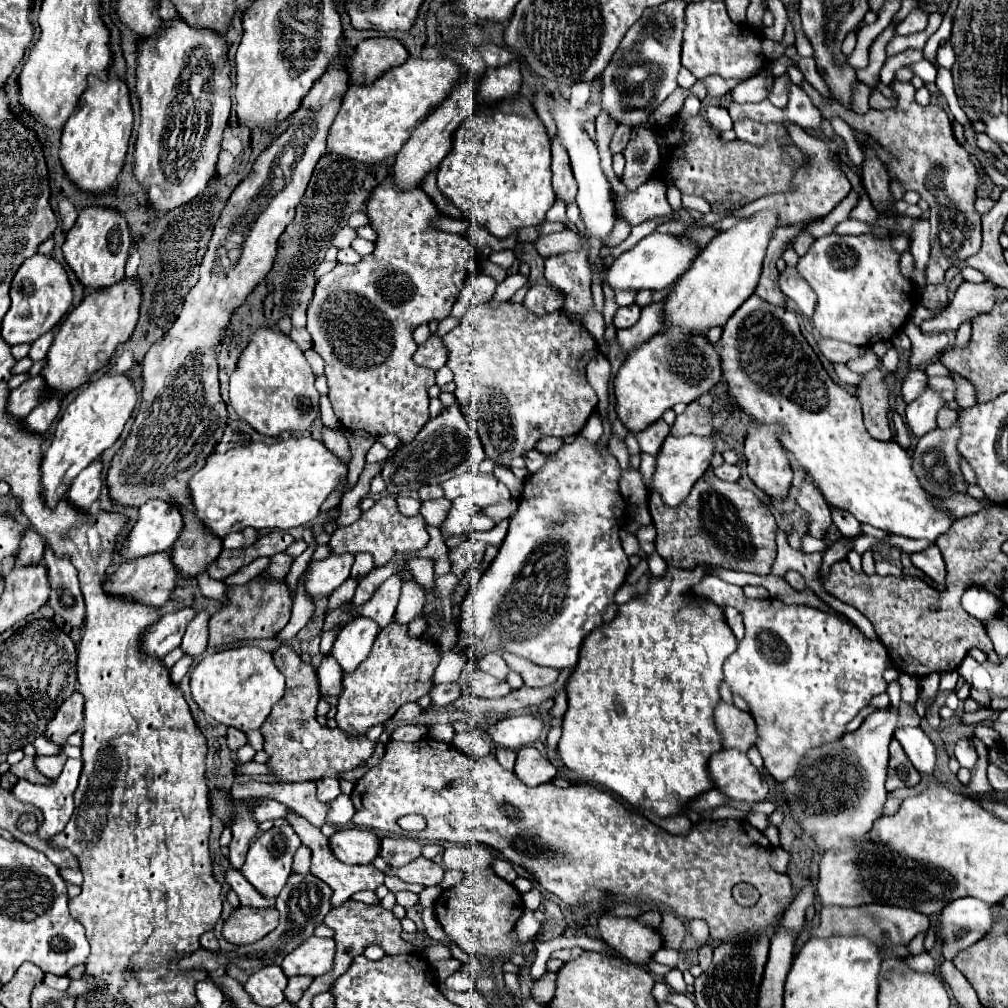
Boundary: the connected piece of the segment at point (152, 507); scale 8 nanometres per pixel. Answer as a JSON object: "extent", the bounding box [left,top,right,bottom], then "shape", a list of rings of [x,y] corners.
{"extent":[120,499,184,559],"shape":[[[162,499],[146,501],[140,507],[138,521],[120,551],[126,559],[138,559],[156,551],[168,551],[182,533],[184,519],[180,509]]]}

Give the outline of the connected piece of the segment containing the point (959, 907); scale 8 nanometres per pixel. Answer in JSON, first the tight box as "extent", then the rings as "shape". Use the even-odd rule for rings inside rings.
{"extent":[940,897,996,959],"shape":[[[962,897],[946,905],[940,915],[940,937],[944,941],[944,957],[952,959],[958,951],[968,949],[986,937],[996,923],[992,905],[974,897]]]}

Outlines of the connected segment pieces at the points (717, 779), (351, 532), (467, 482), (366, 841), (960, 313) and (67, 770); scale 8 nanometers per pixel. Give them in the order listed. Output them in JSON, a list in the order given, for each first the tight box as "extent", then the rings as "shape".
[{"extent":[708,749,768,801],"shape":[[[722,749],[708,761],[708,771],[716,787],[734,801],[764,801],[768,785],[760,771],[750,763],[748,755],[738,749]]]},{"extent":[328,497,430,567],"shape":[[[382,497],[374,503],[372,509],[364,511],[356,523],[336,529],[332,533],[332,539],[328,545],[332,547],[332,553],[368,551],[374,555],[376,567],[380,567],[380,565],[386,565],[396,551],[418,551],[418,549],[426,547],[426,543],[430,541],[430,535],[426,533],[424,525],[426,525],[426,521],[422,515],[404,517],[398,511],[398,505],[392,497]]]},{"extent":[440,473,510,509],"shape":[[[466,473],[454,479],[448,479],[440,485],[446,499],[456,497],[468,497],[472,503],[476,503],[480,509],[510,499],[510,491],[504,483],[500,483],[496,477],[486,477],[482,473]]]},{"extent":[330,829,380,865],"shape":[[[342,829],[330,839],[334,855],[348,865],[368,865],[380,855],[380,839],[366,829]]]},{"extent":[920,281,1002,333],"shape":[[[964,281],[954,299],[950,301],[948,309],[942,315],[936,315],[932,319],[926,319],[920,329],[922,333],[942,333],[942,331],[956,331],[964,319],[972,319],[976,313],[990,311],[994,305],[996,293],[1000,297],[1002,287],[996,287],[992,283],[970,283]]]},{"extent":[12,759,82,829],"shape":[[[68,759],[58,779],[52,779],[48,785],[18,779],[12,795],[22,803],[36,805],[44,815],[42,825],[48,825],[48,829],[64,829],[74,811],[74,791],[80,771],[82,759]]]}]

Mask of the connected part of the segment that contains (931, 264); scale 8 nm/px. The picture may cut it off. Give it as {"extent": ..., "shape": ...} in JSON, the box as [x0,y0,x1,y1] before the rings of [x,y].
{"extent":[800,81,982,285],"shape":[[[807,81],[800,86],[820,109],[825,119],[844,119],[852,129],[862,129],[876,139],[886,153],[892,155],[888,173],[896,179],[904,191],[916,191],[930,205],[930,225],[932,225],[932,251],[926,265],[926,283],[940,285],[944,273],[952,265],[960,265],[966,257],[976,255],[982,245],[982,215],[976,211],[974,203],[978,199],[976,187],[980,185],[978,169],[970,153],[956,141],[952,123],[944,109],[936,105],[920,105],[914,99],[912,83],[892,81],[892,89],[898,93],[898,103],[890,109],[870,109],[866,115],[846,111],[838,101],[825,99]]]}

